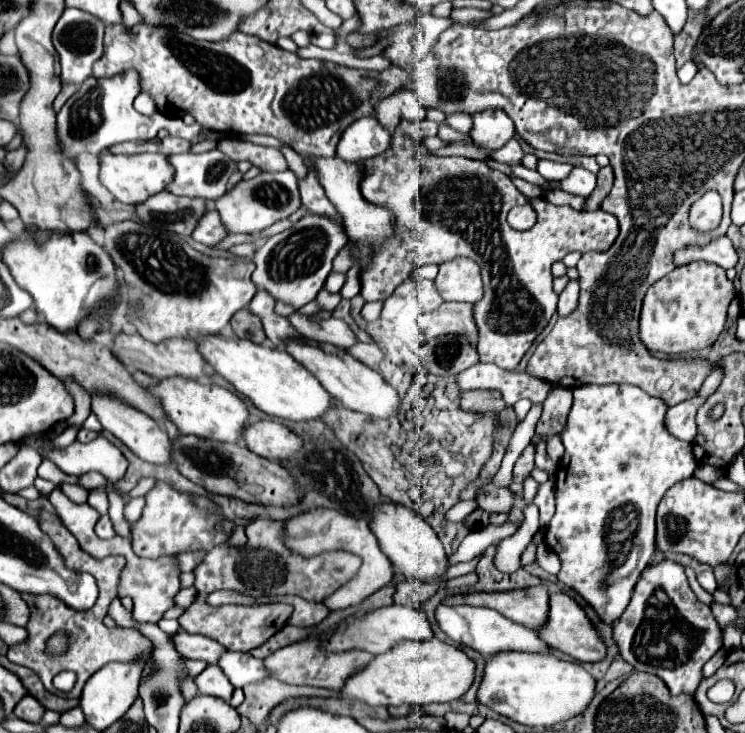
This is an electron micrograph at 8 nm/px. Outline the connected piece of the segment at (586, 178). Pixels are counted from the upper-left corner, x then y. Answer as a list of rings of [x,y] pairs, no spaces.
[[[576,166],[568,178],[560,182],[560,188],[566,190],[568,194],[580,194],[580,196],[590,196],[592,190],[596,188],[596,174],[586,172],[584,168]]]

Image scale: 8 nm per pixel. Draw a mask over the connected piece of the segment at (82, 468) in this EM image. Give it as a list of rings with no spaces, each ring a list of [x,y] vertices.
[[[98,434],[98,438],[88,444],[74,442],[66,448],[46,450],[44,456],[66,474],[82,476],[86,472],[100,472],[108,480],[108,484],[122,480],[128,468],[124,454],[102,434]]]

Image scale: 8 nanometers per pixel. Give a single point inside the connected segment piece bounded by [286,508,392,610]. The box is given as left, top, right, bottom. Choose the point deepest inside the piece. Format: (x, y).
(321, 529)

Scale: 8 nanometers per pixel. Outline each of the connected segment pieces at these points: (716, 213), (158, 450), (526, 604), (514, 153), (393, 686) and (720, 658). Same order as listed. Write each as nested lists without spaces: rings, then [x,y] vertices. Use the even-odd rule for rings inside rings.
[[[708,190],[702,198],[698,198],[688,210],[690,226],[698,232],[714,230],[722,222],[722,198],[718,192]]]
[[[92,396],[92,412],[98,416],[104,430],[114,434],[120,442],[124,442],[138,458],[160,466],[172,464],[172,442],[164,428],[160,428],[150,416],[144,416],[142,412],[128,408],[128,404],[120,404],[120,400],[108,400],[106,396]]]
[[[542,584],[536,588],[524,588],[524,590],[512,590],[512,592],[490,592],[490,594],[478,592],[478,594],[466,594],[466,596],[452,596],[452,598],[446,598],[444,604],[486,606],[538,632],[548,622],[548,610],[550,610],[548,600],[550,600],[548,586]]]
[[[510,138],[500,150],[486,150],[486,148],[482,148],[482,150],[488,152],[494,160],[504,162],[504,164],[510,164],[510,162],[522,162],[522,154],[524,154],[516,138]]]
[[[432,638],[428,642],[406,640],[392,648],[392,652],[376,656],[356,680],[348,680],[342,694],[358,698],[370,706],[426,706],[432,702],[454,702],[462,698],[474,684],[476,662],[468,658],[458,646]]]
[[[720,648],[720,650],[706,662],[706,666],[704,666],[704,678],[708,678],[708,674],[712,676],[712,674],[724,664],[724,660],[726,660],[726,652],[724,652],[724,648]]]

